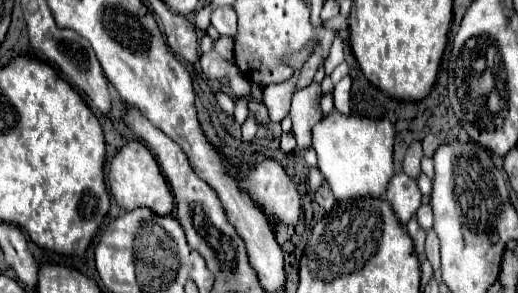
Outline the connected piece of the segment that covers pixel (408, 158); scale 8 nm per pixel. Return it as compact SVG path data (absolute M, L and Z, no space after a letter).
M413 142L411 148L407 150L405 154L405 160L403 160L403 172L411 178L417 178L421 174L421 158L423 158L423 148L421 148L421 142Z

